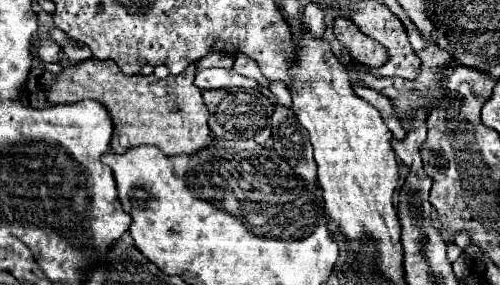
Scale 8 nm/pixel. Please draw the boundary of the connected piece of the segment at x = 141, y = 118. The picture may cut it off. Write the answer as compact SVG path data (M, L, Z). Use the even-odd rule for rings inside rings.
M88 58L80 64L74 66L64 66L62 72L56 76L54 84L46 88L46 100L50 104L72 104L78 100L86 100L92 98L96 102L100 102L114 124L114 134L112 134L112 142L110 142L110 150L116 154L126 152L132 146L140 146L140 144L152 144L158 146L164 154L190 154L196 152L204 146L210 144L212 132L208 128L208 108L202 104L202 94L200 88L194 86L194 74L196 70L184 70L178 76L166 76L164 80L150 76L124 76L118 66L110 60L96 60L96 58ZM152 86L158 86L158 92L152 92Z

